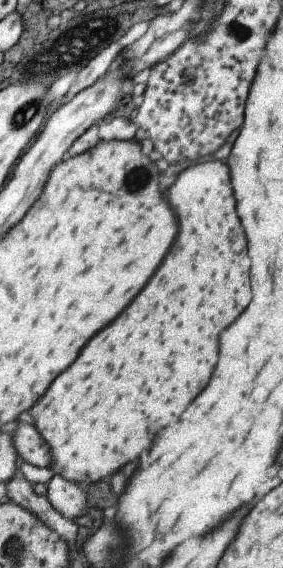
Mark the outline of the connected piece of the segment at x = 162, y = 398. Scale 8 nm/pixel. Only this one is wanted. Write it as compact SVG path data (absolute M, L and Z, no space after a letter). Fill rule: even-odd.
M203 162L185 168L169 188L167 200L179 224L171 250L131 304L87 342L87 348L81 350L75 362L55 378L41 400L29 410L39 436L48 446L49 469L66 481L97 482L111 476L125 462L139 458L143 448L149 448L161 426L179 420L187 404L205 388L213 372L219 332L251 302L247 278L249 258L243 254L243 242L239 252L233 252L229 246L231 234L241 240L243 234L235 216L227 166L221 162Z

